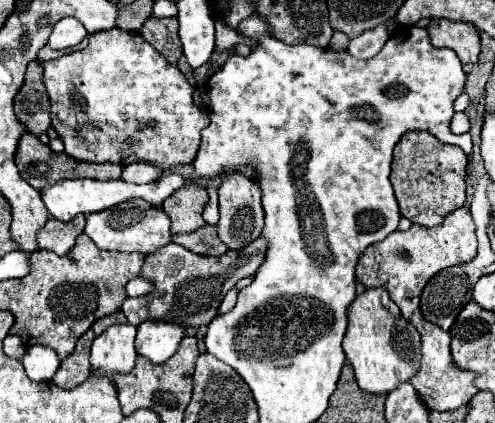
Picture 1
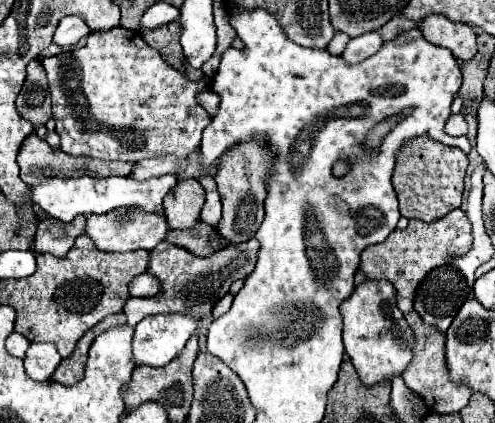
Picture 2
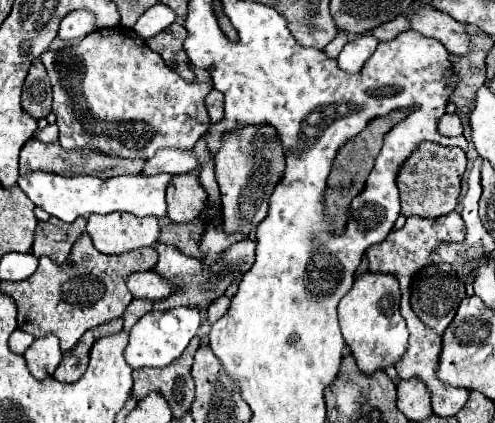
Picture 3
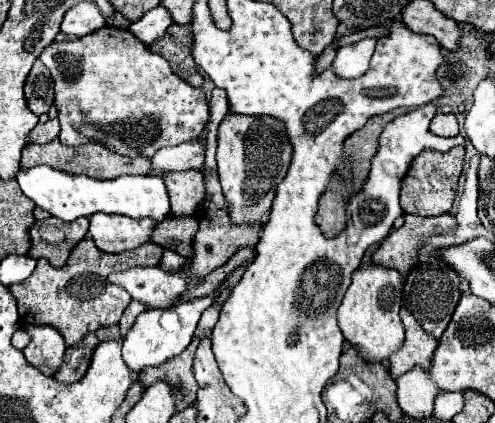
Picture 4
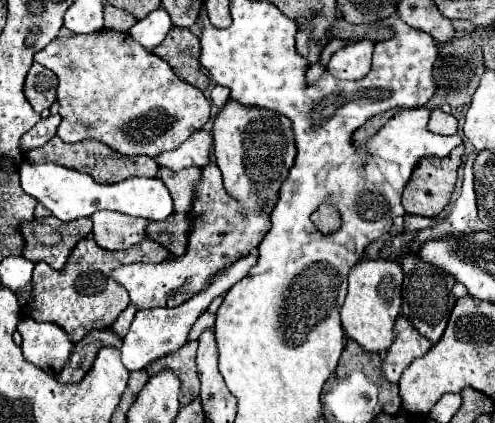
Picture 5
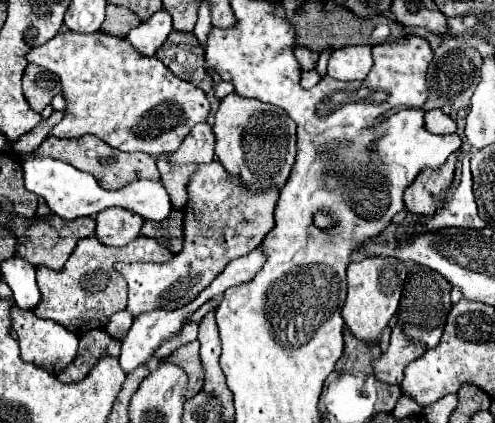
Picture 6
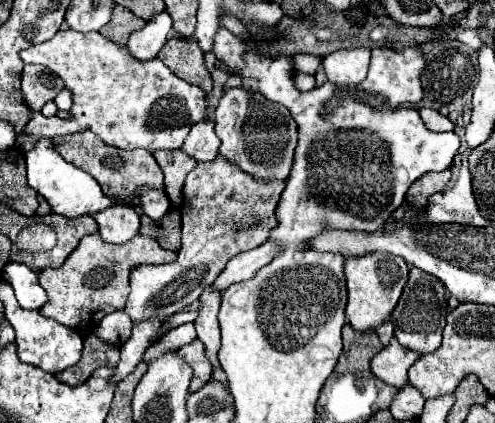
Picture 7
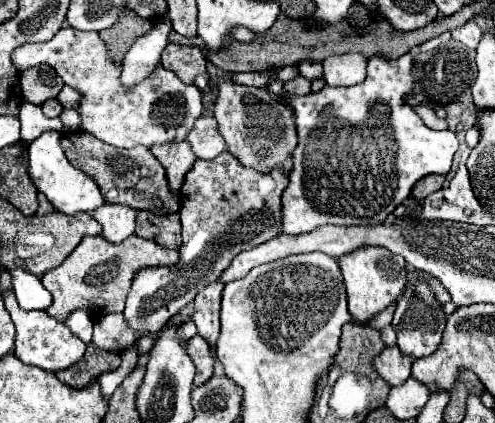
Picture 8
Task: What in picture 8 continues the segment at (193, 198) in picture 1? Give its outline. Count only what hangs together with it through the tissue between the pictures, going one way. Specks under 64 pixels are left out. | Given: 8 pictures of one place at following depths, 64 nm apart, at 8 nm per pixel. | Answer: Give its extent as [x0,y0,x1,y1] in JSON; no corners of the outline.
[150,142,196,196]

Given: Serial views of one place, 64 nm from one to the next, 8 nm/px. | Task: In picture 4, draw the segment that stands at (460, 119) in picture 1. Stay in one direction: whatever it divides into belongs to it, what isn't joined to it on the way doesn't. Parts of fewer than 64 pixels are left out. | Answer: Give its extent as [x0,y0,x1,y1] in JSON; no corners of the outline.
[432,114,458,136]

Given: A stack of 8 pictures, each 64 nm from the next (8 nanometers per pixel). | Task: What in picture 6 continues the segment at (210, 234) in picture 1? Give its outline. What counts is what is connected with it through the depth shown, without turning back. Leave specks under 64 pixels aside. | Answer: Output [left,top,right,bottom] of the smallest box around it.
[142,210,184,254]

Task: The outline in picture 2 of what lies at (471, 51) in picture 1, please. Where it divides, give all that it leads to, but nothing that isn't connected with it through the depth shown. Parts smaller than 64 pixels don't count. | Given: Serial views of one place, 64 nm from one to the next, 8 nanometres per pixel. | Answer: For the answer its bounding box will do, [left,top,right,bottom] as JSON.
[420,14,478,60]

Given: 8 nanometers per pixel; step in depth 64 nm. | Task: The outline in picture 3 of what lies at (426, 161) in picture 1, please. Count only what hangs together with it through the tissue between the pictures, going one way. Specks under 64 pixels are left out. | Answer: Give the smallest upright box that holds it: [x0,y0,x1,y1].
[396,142,466,218]

